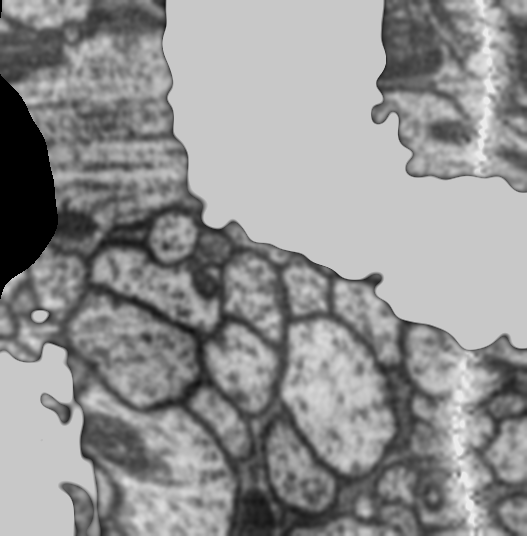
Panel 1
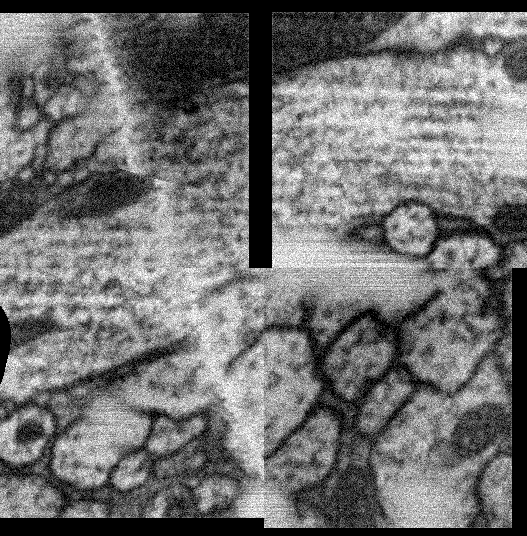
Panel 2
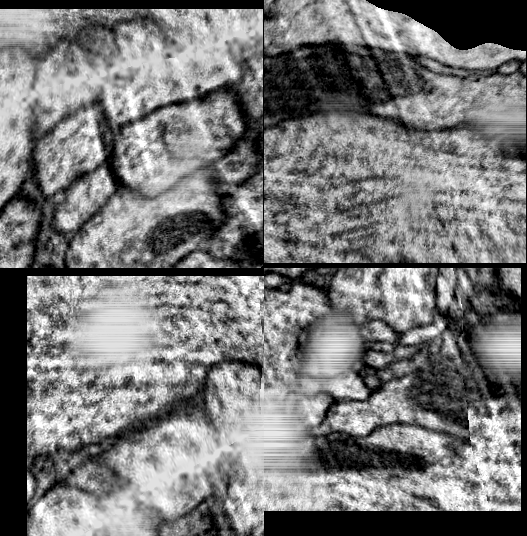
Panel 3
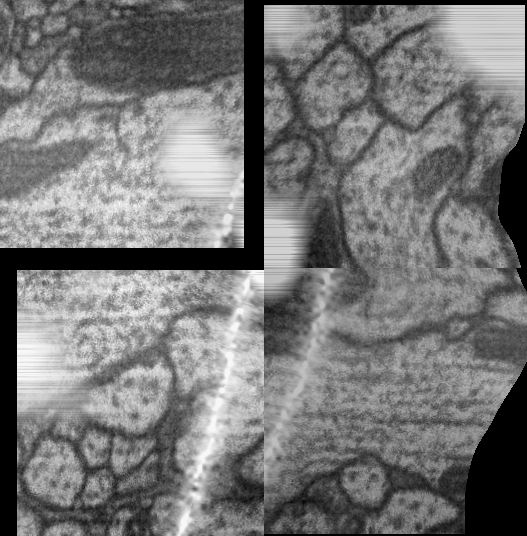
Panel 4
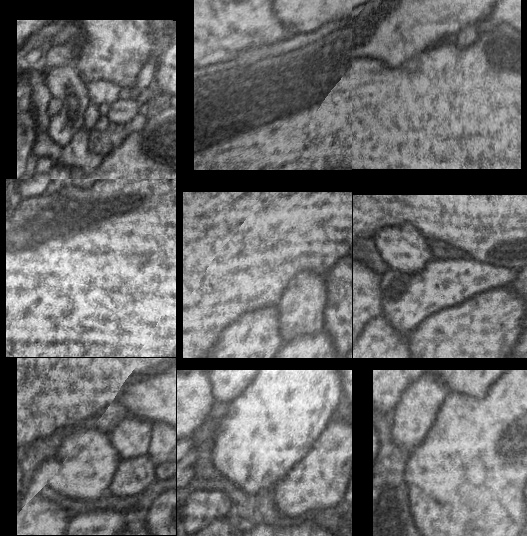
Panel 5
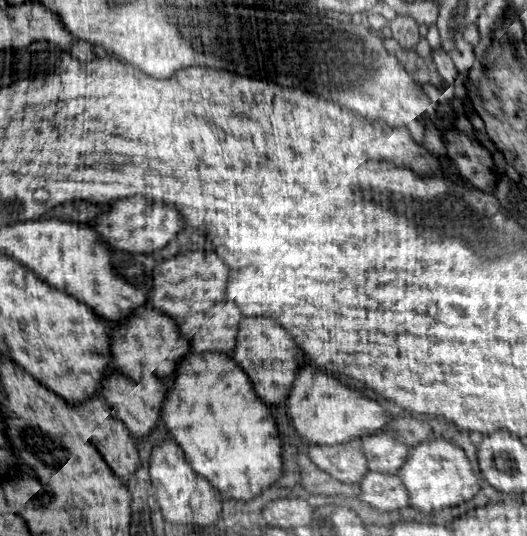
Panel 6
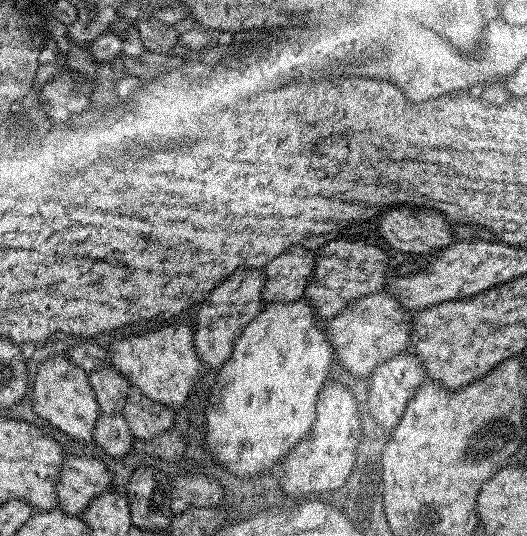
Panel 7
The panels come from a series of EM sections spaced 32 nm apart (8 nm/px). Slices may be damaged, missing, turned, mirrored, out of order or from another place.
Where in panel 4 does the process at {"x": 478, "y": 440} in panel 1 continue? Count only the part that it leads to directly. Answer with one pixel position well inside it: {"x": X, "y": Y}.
{"x": 96, "y": 448}

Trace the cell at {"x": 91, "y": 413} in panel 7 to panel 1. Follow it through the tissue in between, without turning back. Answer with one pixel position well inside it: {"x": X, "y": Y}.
{"x": 522, "y": 453}

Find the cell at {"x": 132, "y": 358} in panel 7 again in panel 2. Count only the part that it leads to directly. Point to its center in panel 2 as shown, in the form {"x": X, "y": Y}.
{"x": 181, "y": 384}

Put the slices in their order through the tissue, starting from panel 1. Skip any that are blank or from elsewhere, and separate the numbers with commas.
1, 2, 3, 4, 5, 6, 7

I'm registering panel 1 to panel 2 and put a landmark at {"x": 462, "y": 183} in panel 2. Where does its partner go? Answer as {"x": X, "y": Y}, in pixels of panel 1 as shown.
{"x": 124, "y": 184}

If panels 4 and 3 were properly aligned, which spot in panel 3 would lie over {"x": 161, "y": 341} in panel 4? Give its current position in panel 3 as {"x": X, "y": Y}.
{"x": 202, "y": 389}

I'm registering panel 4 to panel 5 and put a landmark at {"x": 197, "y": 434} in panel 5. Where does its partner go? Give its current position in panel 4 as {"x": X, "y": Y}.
{"x": 162, "y": 428}

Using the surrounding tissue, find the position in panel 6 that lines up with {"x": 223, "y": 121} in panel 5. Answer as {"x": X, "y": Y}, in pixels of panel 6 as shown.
{"x": 316, "y": 72}

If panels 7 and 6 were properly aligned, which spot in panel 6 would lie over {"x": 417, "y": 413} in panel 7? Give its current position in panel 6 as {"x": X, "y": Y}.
{"x": 90, "y": 459}

